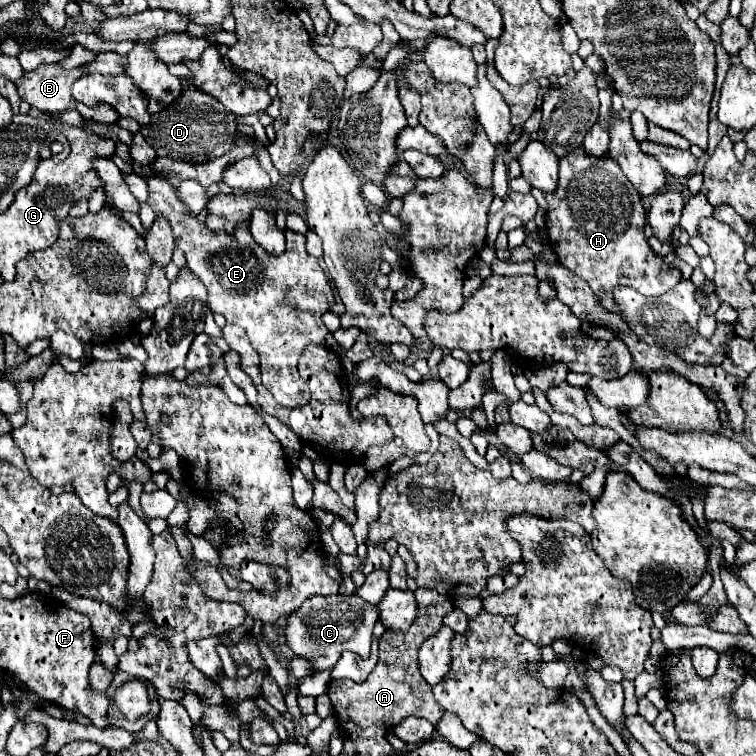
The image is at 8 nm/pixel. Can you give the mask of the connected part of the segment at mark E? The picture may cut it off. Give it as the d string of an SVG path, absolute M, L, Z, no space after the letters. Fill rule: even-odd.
M150 176L150 178L146 178L146 184L148 184L148 192L150 192L148 204L152 206L152 210L156 214L158 212L166 214L166 218L172 224L176 246L182 248L188 258L188 270L192 270L192 274L196 278L200 278L200 282L208 288L210 310L214 314L222 314L228 324L238 324L240 328L244 328L250 338L250 344L258 350L262 384L272 392L276 402L282 406L296 408L296 406L306 404L310 400L310 390L308 390L308 384L300 378L296 364L306 346L310 346L310 344L324 346L330 330L324 326L322 314L328 310L330 302L334 302L334 292L328 282L328 276L324 274L320 262L306 252L306 238L302 234L285 229L286 251L282 256L272 256L272 254L264 252L256 242L244 244L244 240L250 238L246 224L240 224L240 232L236 232L232 236L228 236L228 234L216 236L216 232L206 228L206 224L198 222L198 218L192 216L188 212L188 208L184 208L184 202L180 200L180 196L176 196L176 190L170 184L166 184L166 180L162 180L158 176Z

